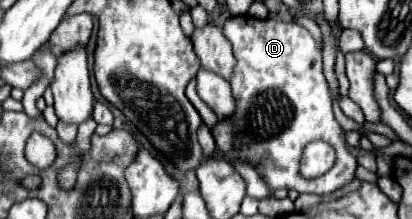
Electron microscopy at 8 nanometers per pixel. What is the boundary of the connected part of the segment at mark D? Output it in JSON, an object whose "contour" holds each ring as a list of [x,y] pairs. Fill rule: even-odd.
{"contour":[[[233,16],[223,26],[225,36],[233,44],[233,54],[237,58],[233,76],[231,76],[231,88],[235,98],[235,112],[229,118],[217,120],[217,124],[211,128],[211,134],[215,138],[219,154],[225,156],[227,162],[245,162],[253,166],[259,176],[263,176],[265,184],[271,190],[297,190],[299,194],[329,194],[337,188],[349,184],[355,176],[357,160],[349,150],[349,144],[345,140],[345,130],[333,116],[331,106],[331,94],[327,80],[323,76],[323,56],[317,40],[301,26],[293,22],[279,22],[273,18],[259,20],[253,16]],[[311,140],[325,140],[329,142],[335,152],[337,160],[333,166],[333,172],[325,172],[323,176],[315,180],[305,180],[297,172],[297,160],[301,156],[301,150]]]}

